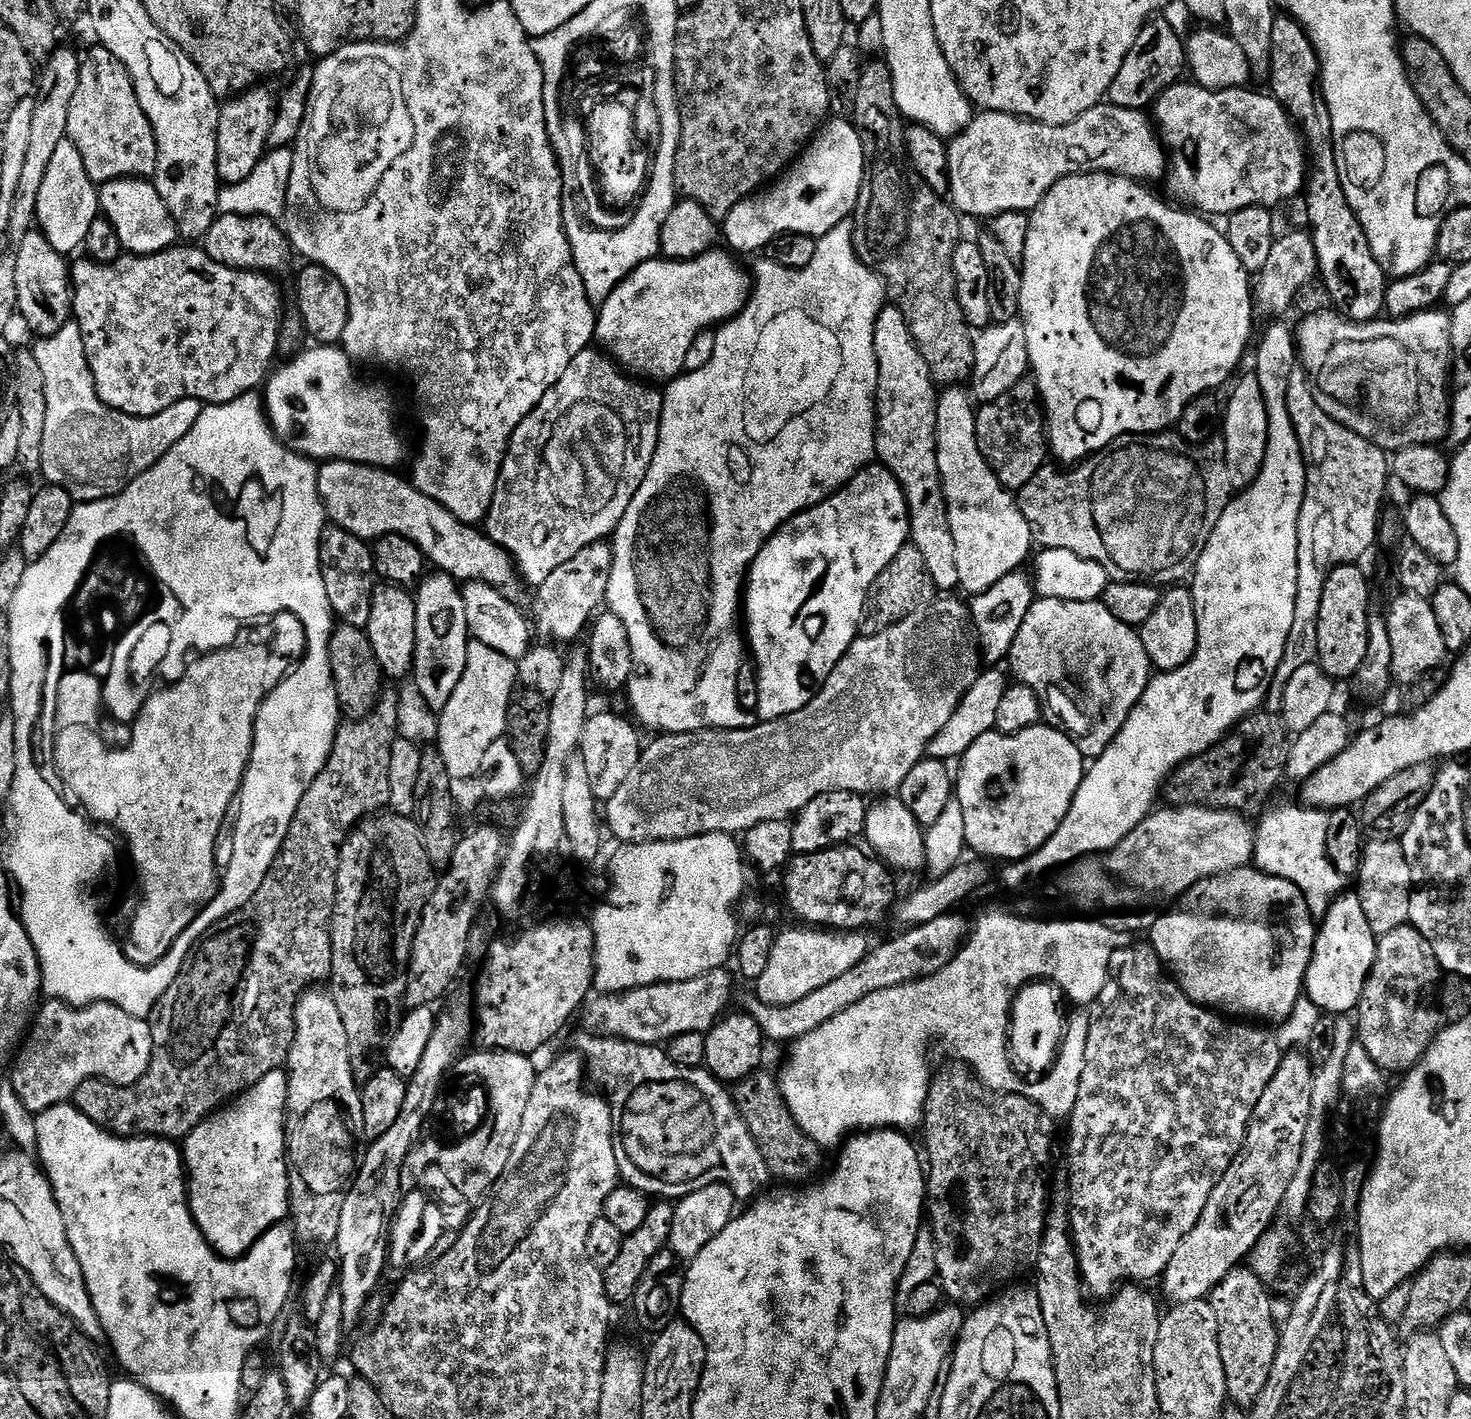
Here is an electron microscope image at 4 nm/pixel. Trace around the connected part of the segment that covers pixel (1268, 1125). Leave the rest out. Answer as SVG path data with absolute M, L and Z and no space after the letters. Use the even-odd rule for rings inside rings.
M1300 1050L1289 1051L1280 1061L1278 1074L1270 1078L1270 1086L1266 1086L1266 1094L1258 1098L1258 1106L1254 1110L1252 1120L1248 1123L1248 1133L1240 1153L1226 1170L1224 1177L1214 1186L1210 1198L1206 1202L1206 1210L1202 1210L1202 1218L1182 1238L1178 1250L1174 1250L1174 1258L1170 1258L1170 1266L1162 1273L1164 1296L1173 1305L1185 1304L1211 1297L1211 1294L1236 1268L1241 1267L1251 1257L1254 1246L1273 1227L1276 1214L1281 1211L1283 1198L1290 1182L1297 1173L1299 1159L1302 1153L1302 1138L1305 1137L1307 1118L1310 1117L1311 1082L1314 1064L1311 1064L1304 1052Z

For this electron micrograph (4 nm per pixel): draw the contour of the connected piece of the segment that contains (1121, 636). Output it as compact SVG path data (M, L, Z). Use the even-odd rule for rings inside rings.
M1058 598L1033 599L1026 614L1026 622L1022 622L1018 638L1014 638L1010 653L1011 664L1019 683L1043 694L1042 700L1047 711L1049 708L1061 720L1059 723L1063 731L1071 736L1085 758L1101 756L1110 742L1114 742L1126 718L1130 718L1134 706L1140 704L1154 672L1152 662L1146 654L1146 646L1142 646L1139 631L1126 622L1118 622L1118 618L1114 618L1114 614L1110 614L1108 607L1100 600L1066 602Z

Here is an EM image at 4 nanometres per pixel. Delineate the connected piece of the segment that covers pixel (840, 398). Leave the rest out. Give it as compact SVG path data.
M846 219L834 226L834 230L819 237L814 262L810 262L810 266L805 268L783 268L772 258L758 261L756 272L754 268L754 291L748 305L716 332L717 345L709 364L697 372L684 372L677 376L667 385L668 392L663 393L664 409L660 415L658 446L654 450L650 470L646 470L646 478L642 486L638 486L638 494L634 494L611 543L613 568L606 597L607 607L615 616L622 618L626 634L630 634L634 674L628 679L626 695L637 718L646 727L657 728L657 733L753 727L753 713L745 711L738 698L738 674L746 663L746 640L738 627L738 621L742 616L742 589L748 569L764 549L764 543L783 524L788 523L799 512L805 512L807 508L827 500L832 493L854 479L863 468L873 463L876 456L878 358L874 354L874 326L878 322L878 314L886 307L886 285L878 273L860 261L852 237L853 231L853 221Z

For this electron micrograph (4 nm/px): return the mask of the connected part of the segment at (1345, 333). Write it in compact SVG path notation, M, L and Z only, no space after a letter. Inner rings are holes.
M1335 310L1312 312L1301 322L1300 329L1297 327L1294 332L1298 360L1302 365L1302 371L1307 374L1309 384L1315 389L1318 387L1318 382L1320 382L1320 364L1324 362L1322 358L1326 358L1326 354L1336 346L1336 342L1342 342L1342 340L1346 340L1346 342L1350 342L1350 340L1368 340L1368 338L1382 338L1382 336L1398 338L1406 346L1410 346L1418 352L1426 352L1426 354L1428 354L1428 346L1432 346L1430 352L1438 356L1436 364L1439 368L1442 368L1444 364L1451 364L1452 318L1447 311L1436 311L1440 310L1425 310L1404 319L1381 318L1372 320L1368 324L1359 324L1353 320L1348 320ZM1440 344L1442 344L1442 359L1440 359ZM1444 346L1446 346L1446 350L1444 350Z

